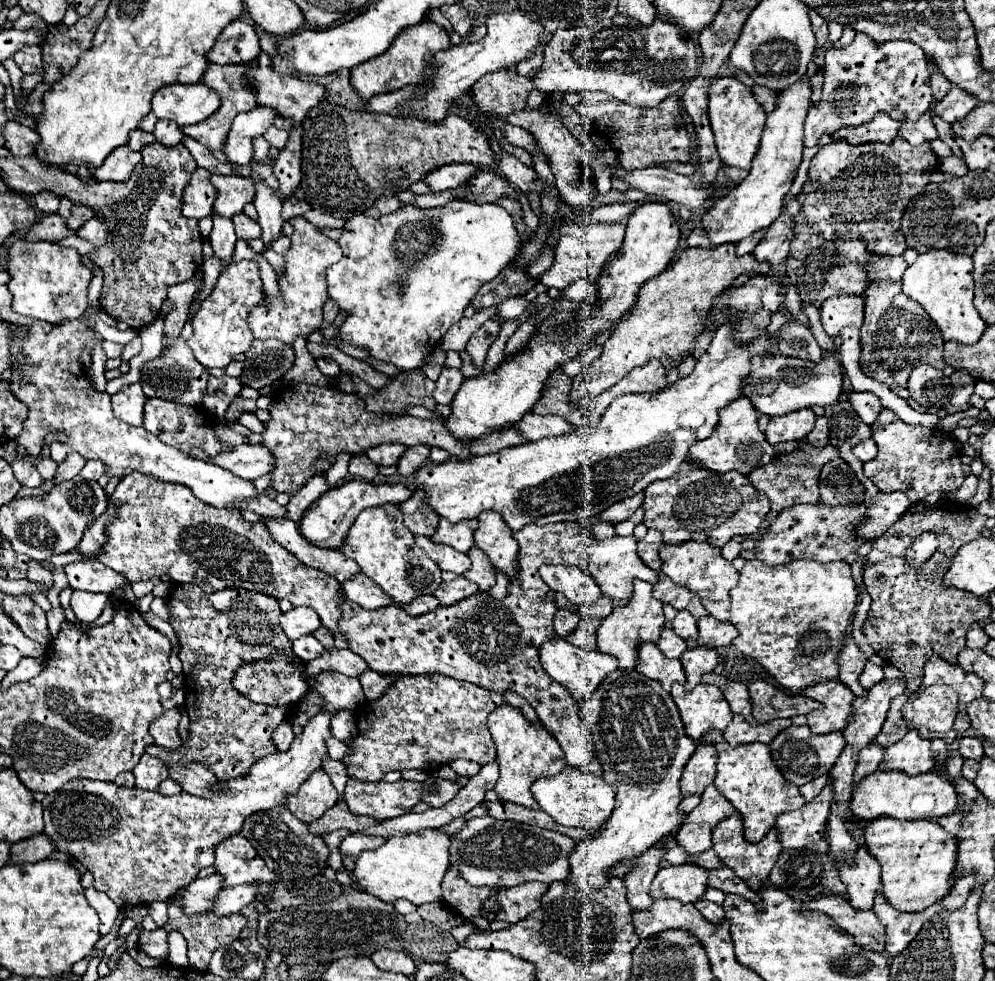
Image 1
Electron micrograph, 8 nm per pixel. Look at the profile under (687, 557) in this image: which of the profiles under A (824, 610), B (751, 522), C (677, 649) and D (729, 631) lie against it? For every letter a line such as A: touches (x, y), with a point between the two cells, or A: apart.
A: touches (730, 597)
B: touches (693, 540)
C: apart
D: touches (717, 618)

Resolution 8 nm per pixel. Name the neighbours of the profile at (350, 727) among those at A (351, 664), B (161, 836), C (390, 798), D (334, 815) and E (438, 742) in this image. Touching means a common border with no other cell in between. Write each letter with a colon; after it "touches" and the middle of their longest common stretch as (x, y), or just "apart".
A: apart
B: touches (330, 725)
C: apart
D: apart
E: touches (356, 733)

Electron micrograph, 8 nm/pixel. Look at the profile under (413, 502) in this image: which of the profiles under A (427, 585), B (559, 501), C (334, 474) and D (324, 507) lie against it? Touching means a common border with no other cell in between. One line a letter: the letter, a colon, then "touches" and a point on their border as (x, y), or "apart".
A: touches (404, 523)
B: touches (427, 502)
C: apart
D: touches (407, 498)

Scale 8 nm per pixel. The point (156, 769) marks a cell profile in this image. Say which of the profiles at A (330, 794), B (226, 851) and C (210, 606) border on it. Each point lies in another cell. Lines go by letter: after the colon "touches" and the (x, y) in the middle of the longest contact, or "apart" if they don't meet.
A: apart
B: apart
C: touches (157, 758)

